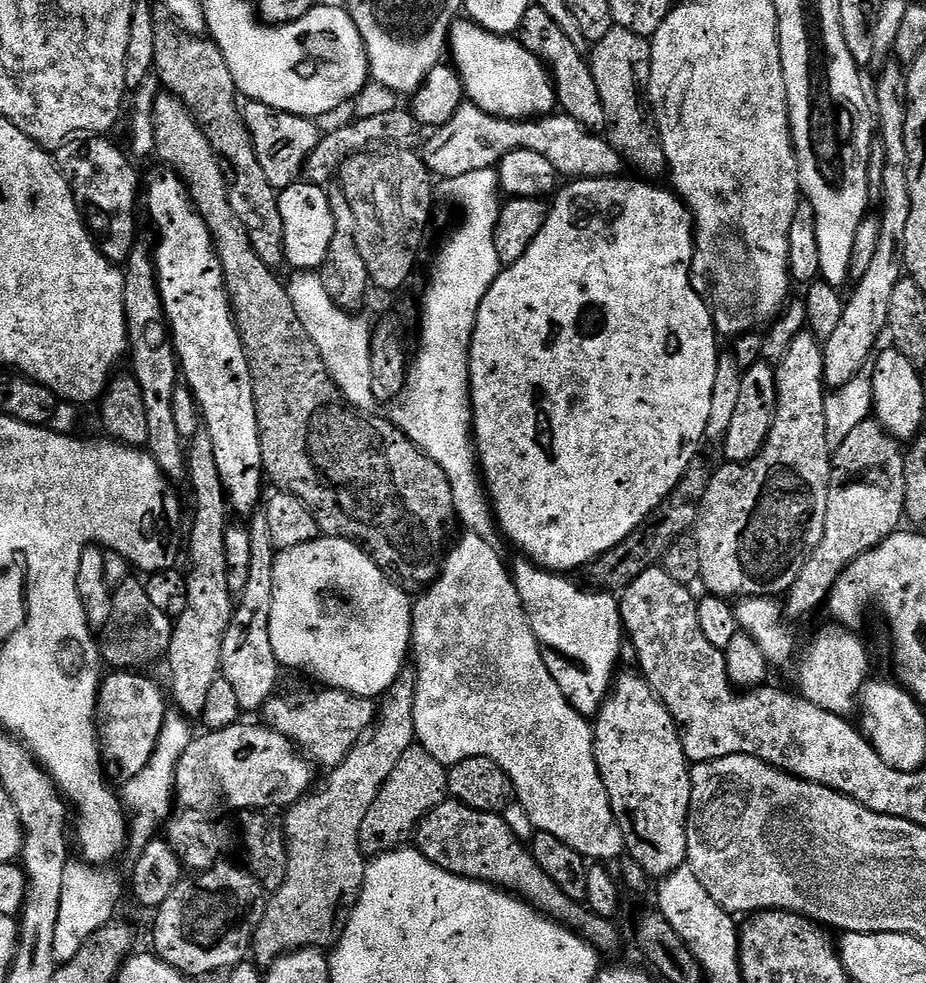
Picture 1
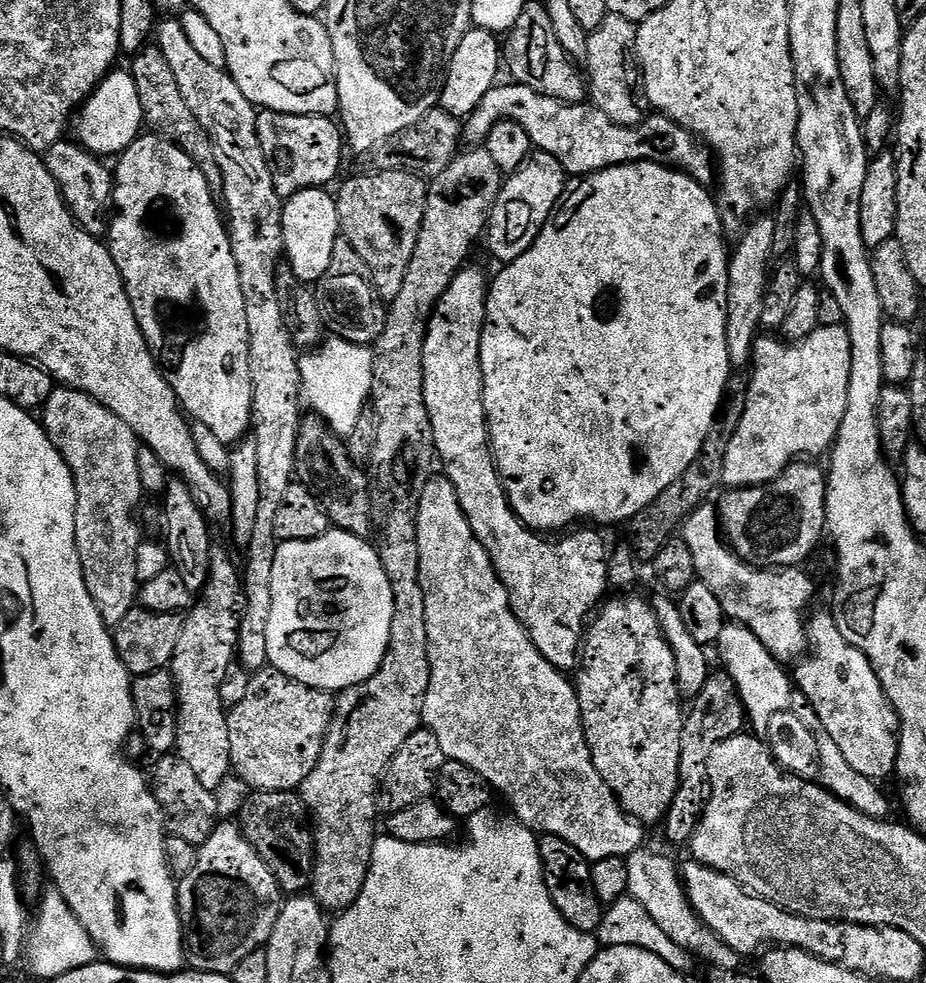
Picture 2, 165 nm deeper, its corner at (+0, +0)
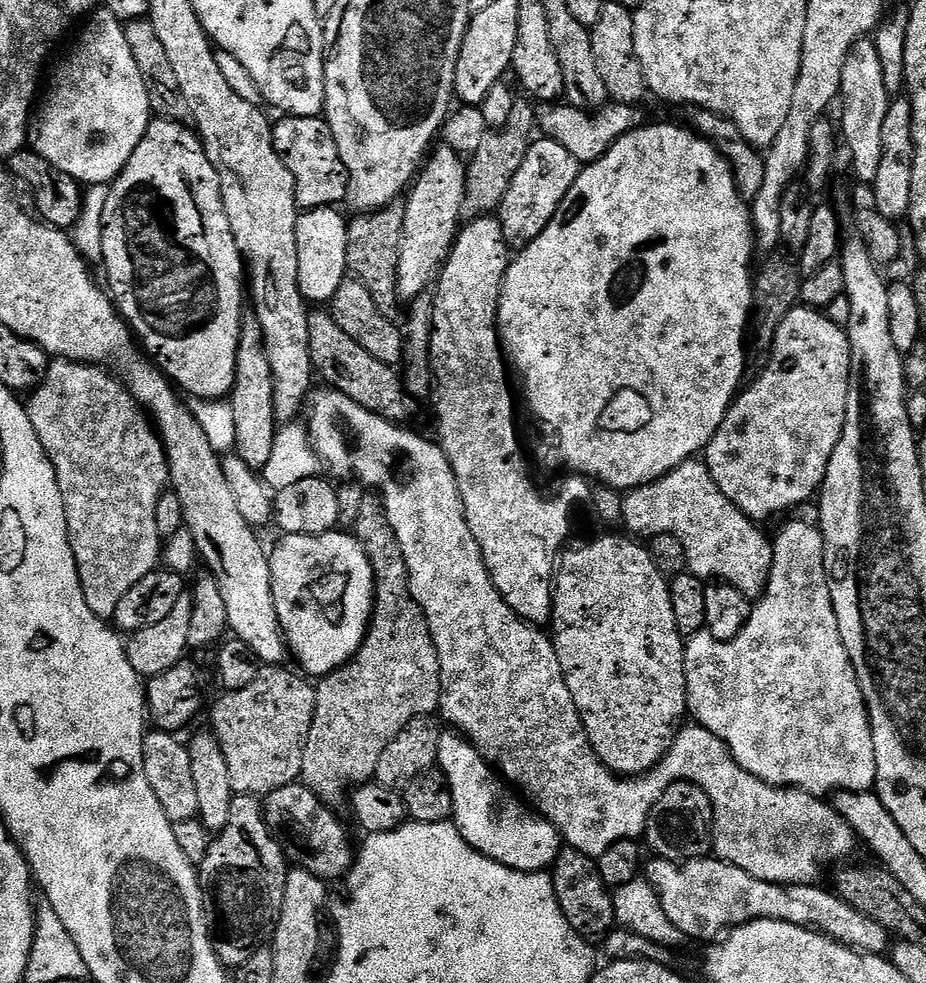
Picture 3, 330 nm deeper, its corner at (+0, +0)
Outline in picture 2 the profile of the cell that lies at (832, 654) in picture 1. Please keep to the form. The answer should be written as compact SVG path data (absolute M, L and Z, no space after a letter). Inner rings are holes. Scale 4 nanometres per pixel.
M703 504L682 525L682 539L690 546L697 581L710 586L729 621L746 626L781 662L795 661L808 651L808 629L804 611L812 600L812 580L799 567L773 570L768 566L748 564L728 546L720 527L717 509Z

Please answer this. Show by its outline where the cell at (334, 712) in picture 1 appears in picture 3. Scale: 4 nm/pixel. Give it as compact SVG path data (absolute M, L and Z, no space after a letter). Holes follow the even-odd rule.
M284 666L261 667L258 678L254 678L250 686L237 692L224 692L212 712L210 728L216 741L222 746L226 767L230 770L233 793L263 798L282 786L300 780L304 747L308 741L310 726L314 722L316 689L311 679L305 678L299 671L287 672L286 669Z

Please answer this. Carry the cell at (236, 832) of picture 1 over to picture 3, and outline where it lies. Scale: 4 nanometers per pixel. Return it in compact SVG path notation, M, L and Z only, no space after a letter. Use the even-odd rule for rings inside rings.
M303 782L287 784L263 797L264 821L272 836L280 843L285 857L295 867L304 868L319 880L333 882L347 877L354 863L354 844L348 841L344 824L335 816L333 809L319 800Z

